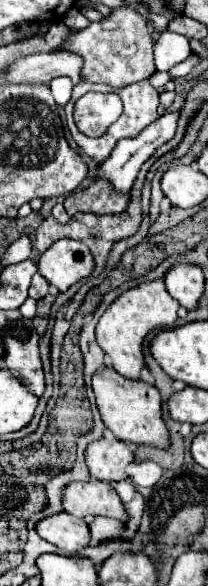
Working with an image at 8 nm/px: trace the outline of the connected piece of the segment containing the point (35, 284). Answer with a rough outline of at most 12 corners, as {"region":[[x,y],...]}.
{"region":[[40,274],[32,276],[28,296],[38,300],[50,290]]}

